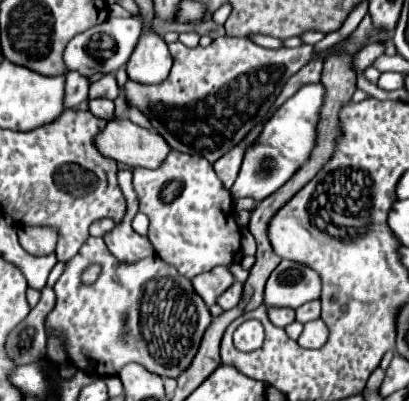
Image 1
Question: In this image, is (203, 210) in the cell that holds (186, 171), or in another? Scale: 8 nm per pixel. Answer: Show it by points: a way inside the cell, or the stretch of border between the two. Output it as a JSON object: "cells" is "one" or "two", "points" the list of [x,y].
{"cells":"one","points":[[196,186],[201,199]]}

